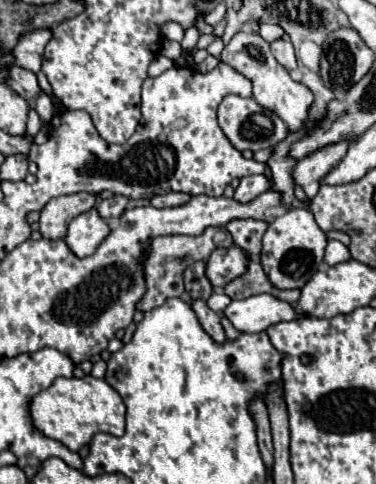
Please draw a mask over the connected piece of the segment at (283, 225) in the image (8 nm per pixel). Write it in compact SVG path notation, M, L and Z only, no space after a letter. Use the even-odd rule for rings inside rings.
M303 207L287 209L281 217L269 223L259 261L263 263L265 273L269 275L269 281L275 287L297 289L297 287L303 287L321 267L325 245L327 245L327 235L319 229L309 209L303 209Z

